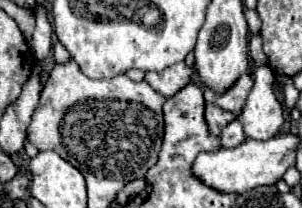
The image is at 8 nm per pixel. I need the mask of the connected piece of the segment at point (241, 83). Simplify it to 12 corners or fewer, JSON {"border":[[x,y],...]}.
{"border":[[248,73],[222,93],[206,87],[204,99],[240,113],[254,85]]}

